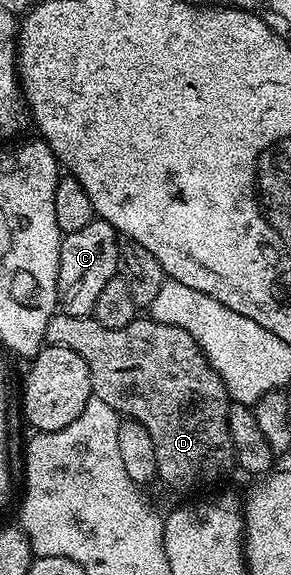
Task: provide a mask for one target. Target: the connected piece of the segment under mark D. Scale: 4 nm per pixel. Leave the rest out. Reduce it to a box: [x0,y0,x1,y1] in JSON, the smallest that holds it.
[44,311,237,488]

